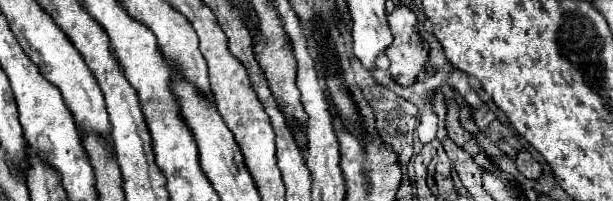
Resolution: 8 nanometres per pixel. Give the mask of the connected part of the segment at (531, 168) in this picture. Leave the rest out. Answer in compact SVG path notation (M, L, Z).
M522 150L518 156L516 156L516 166L520 170L520 174L524 174L526 178L530 180L536 180L542 176L542 166L538 164L538 160L532 158L532 154L528 150Z

